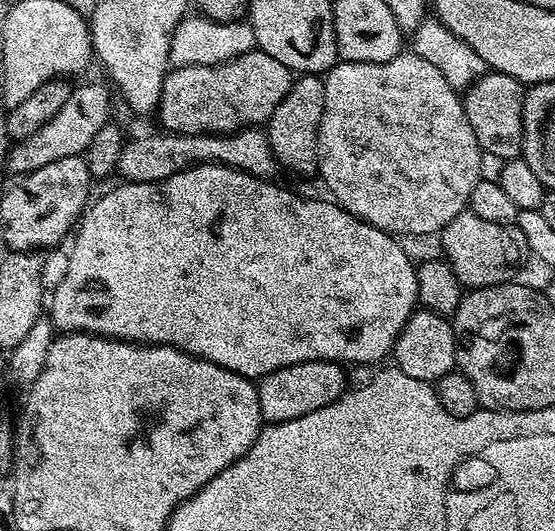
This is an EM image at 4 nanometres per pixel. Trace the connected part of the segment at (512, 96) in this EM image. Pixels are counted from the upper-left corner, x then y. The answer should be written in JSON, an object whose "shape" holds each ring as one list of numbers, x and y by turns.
{"shape":[[488,71,471,82,462,98,463,110,483,153,492,153,504,159,515,159,522,154,524,92,523,82,494,71]]}

